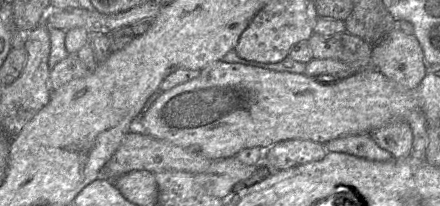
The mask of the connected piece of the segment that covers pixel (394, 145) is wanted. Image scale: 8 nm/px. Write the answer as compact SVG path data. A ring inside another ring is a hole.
M392 121L370 134L374 141L382 149L390 152L395 159L410 156L413 147L413 133L407 121Z

